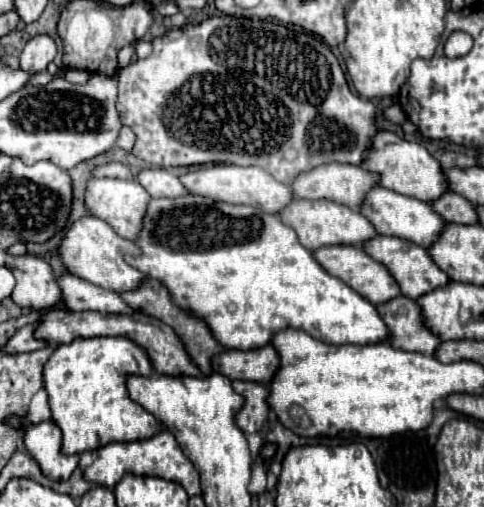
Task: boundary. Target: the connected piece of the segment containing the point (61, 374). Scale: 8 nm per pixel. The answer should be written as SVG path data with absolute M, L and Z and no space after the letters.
M97 336L97 338L75 338L71 344L59 346L45 364L45 390L49 394L51 418L63 430L63 452L81 454L105 446L109 442L131 442L151 438L157 432L157 420L141 404L133 402L127 390L127 376L151 376L153 366L147 352L125 336Z

